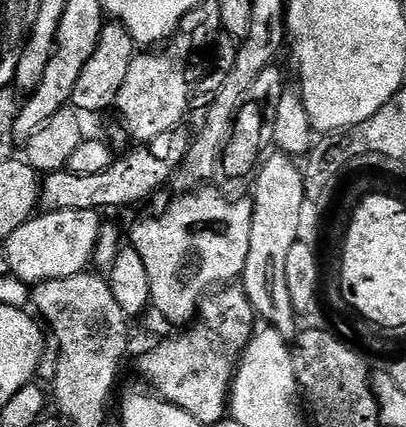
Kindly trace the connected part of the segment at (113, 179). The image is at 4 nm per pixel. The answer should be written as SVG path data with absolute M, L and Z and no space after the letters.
M137 148L129 150L118 157L107 168L107 172L95 172L95 176L79 176L68 168L56 170L53 174L44 175L41 183L42 211L50 210L96 210L105 212L108 206L129 206L132 202L141 202L149 198L165 181L170 181L171 170L161 158L152 154L152 149Z

